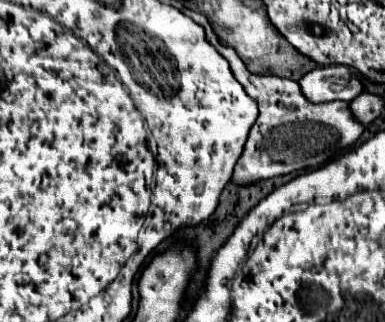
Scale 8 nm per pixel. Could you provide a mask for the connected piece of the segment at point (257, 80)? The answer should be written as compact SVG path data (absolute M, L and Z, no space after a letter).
M208 32L208 40L230 62L230 68L236 80L244 86L244 90L252 98L258 100L258 108L260 108L260 116L254 122L248 134L248 140L244 144L242 156L238 158L238 164L234 168L232 180L236 184L252 184L258 180L290 174L294 170L328 164L342 152L350 150L364 134L364 126L360 124L360 120L356 120L356 116L352 116L348 102L312 104L300 92L298 82L290 78L280 78L280 76L256 76L248 72L240 56L236 56L232 48L222 46L212 32Z

